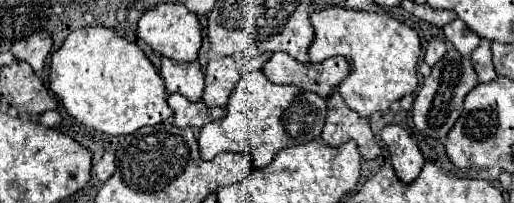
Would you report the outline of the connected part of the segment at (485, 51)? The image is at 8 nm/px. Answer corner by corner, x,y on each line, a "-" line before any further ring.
482,39
478,49
472,53
472,65
478,73
478,79
480,83
488,83
488,81
494,81
498,75
496,75
496,69
492,65
492,49
490,49
492,41
488,39

